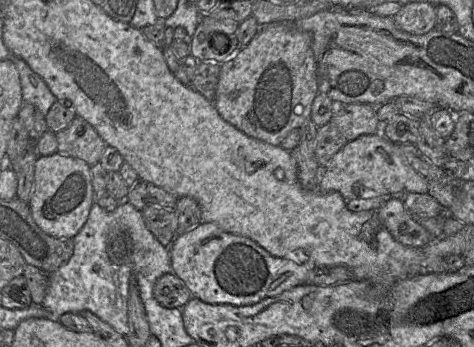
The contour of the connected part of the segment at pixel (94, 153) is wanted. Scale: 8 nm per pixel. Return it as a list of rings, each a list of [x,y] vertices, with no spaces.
[[[76,116],[64,130],[56,133],[57,151],[92,166],[100,162],[106,143],[85,119]]]

